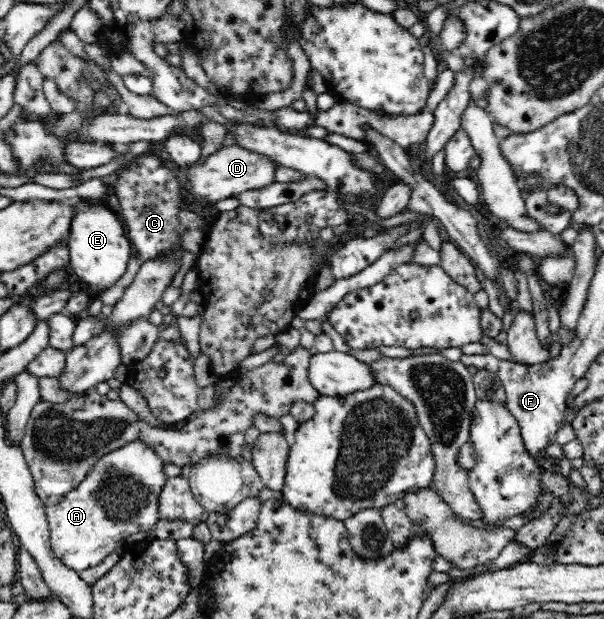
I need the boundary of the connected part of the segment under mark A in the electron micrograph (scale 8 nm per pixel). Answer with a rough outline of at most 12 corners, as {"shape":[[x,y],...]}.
{"shape":[[133,441],[46,507],[50,543],[87,570],[160,520],[168,479]]}

